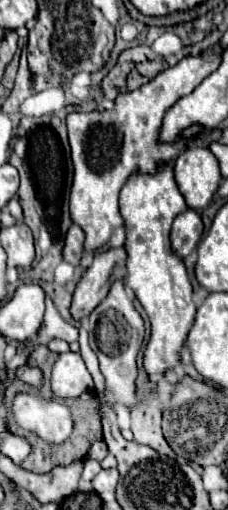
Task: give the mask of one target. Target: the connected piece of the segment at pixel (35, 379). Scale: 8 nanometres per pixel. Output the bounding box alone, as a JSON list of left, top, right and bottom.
[17,365,41,387]

